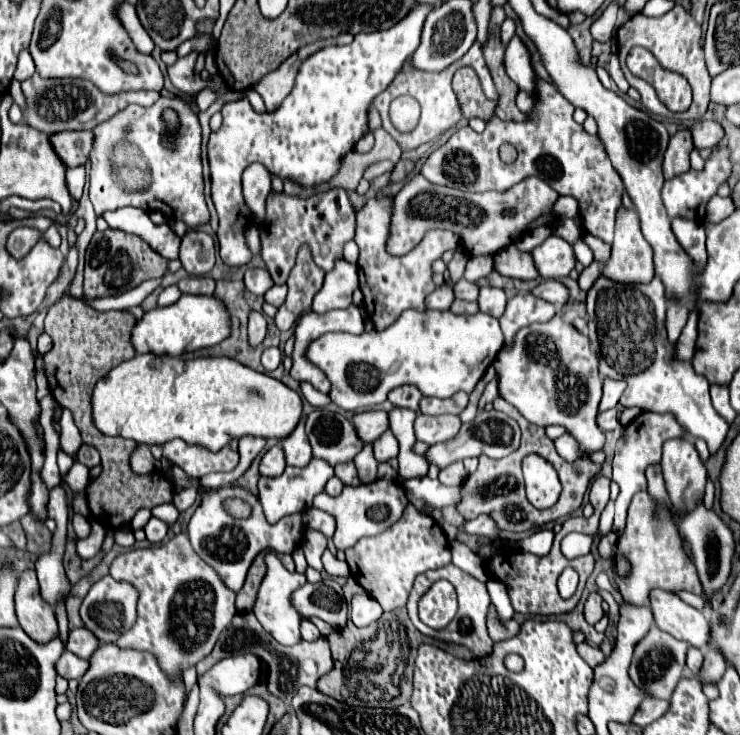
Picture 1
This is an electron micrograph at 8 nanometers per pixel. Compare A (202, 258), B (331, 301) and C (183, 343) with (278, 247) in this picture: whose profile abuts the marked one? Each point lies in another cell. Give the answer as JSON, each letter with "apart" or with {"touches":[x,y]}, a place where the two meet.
{"A":"apart","B":{"touches":[334,264]},"C":"apart"}

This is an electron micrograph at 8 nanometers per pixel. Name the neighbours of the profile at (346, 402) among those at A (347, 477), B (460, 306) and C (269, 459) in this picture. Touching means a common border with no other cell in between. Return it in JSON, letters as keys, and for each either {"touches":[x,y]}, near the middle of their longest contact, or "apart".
{"A":"apart","B":{"touches":[462,314]},"C":"apart"}

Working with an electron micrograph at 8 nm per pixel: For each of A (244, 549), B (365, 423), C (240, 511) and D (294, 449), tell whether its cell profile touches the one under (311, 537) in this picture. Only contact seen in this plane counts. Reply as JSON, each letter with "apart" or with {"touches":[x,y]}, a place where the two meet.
{"A":{"touches":[302,537]},"B":"apart","C":"apart","D":"apart"}

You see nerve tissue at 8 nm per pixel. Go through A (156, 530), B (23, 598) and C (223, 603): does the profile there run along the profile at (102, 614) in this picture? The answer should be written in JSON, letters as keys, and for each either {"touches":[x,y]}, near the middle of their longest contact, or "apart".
{"A":"apart","B":"apart","C":{"touches":[136,603]}}

